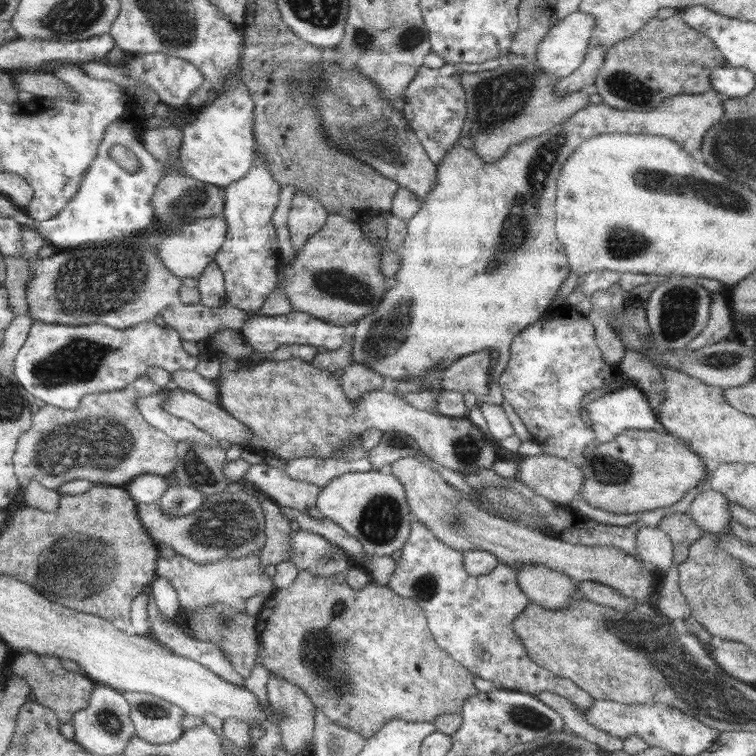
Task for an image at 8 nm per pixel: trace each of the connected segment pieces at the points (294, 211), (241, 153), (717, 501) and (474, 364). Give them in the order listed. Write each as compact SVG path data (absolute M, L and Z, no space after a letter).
M296 191L288 213L288 230L296 252L304 248L310 236L322 230L328 220L328 211L316 197Z
M227 81L223 92L224 95L217 97L209 106L204 106L196 118L182 128L179 160L173 165L180 174L219 187L227 187L248 173L255 148L254 103L247 89L237 81Z
M706 488L691 505L689 514L707 533L730 534L733 523L729 501L716 489Z
M486 349L454 360L440 377L442 391L474 392L477 397L488 395L488 382L491 377L491 362L494 354L494 350Z

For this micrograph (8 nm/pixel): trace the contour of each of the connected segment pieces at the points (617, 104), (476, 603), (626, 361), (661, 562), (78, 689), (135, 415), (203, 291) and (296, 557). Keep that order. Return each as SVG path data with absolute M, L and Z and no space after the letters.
M680 17L652 18L641 30L633 36L614 44L605 54L604 67L598 70L595 85L604 104L620 110L634 112L650 112L660 106L665 99L675 95L698 95L713 90L710 76L712 71L725 66L725 56L715 46L715 43L704 34L698 32Z
M416 520L411 522L408 541L401 549L402 555L397 562L394 575L390 578L388 587L396 594L414 600L425 612L428 628L436 645L448 653L456 662L459 662L468 671L478 678L494 682L498 689L510 689L537 696L542 691L550 691L564 696L572 704L582 708L592 705L589 692L582 690L573 680L556 676L553 672L538 666L523 646L522 640L512 627L514 618L526 610L531 602L526 593L517 585L518 574L513 567L500 564L489 574L483 576L469 576L463 568L462 552L453 550L435 538L422 523Z
M632 345L625 349L625 356L618 363L620 371L632 381L635 380L635 387L644 393L650 407L658 414L664 399L664 380L654 363L640 351L640 347Z
M645 527L636 536L637 556L651 566L660 576L666 570L677 567L674 560L674 546L671 539L659 528Z
M19 651L10 667L12 674L22 677L32 686L31 699L51 708L64 724L72 724L74 714L78 710L84 710L90 702L93 680L77 672L68 671L65 661L58 656L40 656L34 652Z
M147 375L117 391L87 394L79 407L64 410L52 404L34 408L31 427L16 441L13 467L22 490L30 482L58 491L70 480L123 487L140 475L166 477L178 464L178 445L168 434L154 428L136 407L138 398L152 396L162 387Z
M216 260L208 264L208 268L197 278L196 288L200 292L200 305L203 308L222 307L226 304L225 278L218 268Z
M291 530L289 552L288 561L298 571L307 571L318 577L344 574L353 565L351 559L338 546L306 530Z

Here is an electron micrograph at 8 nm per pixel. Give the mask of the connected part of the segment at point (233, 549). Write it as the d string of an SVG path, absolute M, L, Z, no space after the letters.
M242 490L216 492L208 496L206 506L179 518L167 518L154 503L138 504L137 512L140 523L157 547L170 547L195 564L221 562L224 558L246 558L260 553L265 546L265 517L261 505Z

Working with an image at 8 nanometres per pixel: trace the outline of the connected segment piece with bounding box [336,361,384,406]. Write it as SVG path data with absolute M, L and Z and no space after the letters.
M353 361L336 378L338 378L340 386L342 386L342 390L348 396L352 406L358 406L360 396L364 396L368 392L378 392L384 386L384 378L378 372Z

